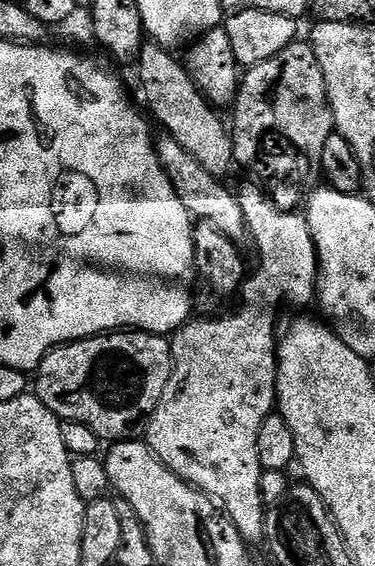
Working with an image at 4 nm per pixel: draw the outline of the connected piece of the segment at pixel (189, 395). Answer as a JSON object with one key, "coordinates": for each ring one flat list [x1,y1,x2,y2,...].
{"coordinates":[[258,183,250,184,237,189,237,196,241,211,245,211,249,241,255,244,259,266,252,273,250,270,244,280,241,296,234,308,222,315,199,319,203,321,188,320,183,328,175,330,170,338,171,378,165,387,165,395,161,395,161,403,157,403,157,411,149,423,145,440,165,467,218,503,244,541,254,543,264,540,263,528,267,522,261,495,261,479,265,471,261,467,261,459,257,459,257,435,261,435,261,423,272,416,277,405,275,388,279,359,275,324,279,321,279,308,283,301,287,305,307,305,316,300,319,256,306,216,299,211,277,208]]}

